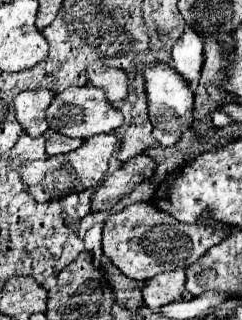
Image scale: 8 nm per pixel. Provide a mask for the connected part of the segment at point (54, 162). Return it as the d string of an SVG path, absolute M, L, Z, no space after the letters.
M105 133L105 135L93 135L83 141L83 145L75 151L69 151L65 155L53 155L45 161L31 161L23 167L19 167L19 173L35 201L53 201L61 199L69 193L79 193L89 187L97 187L103 181L103 175L107 171L109 159L113 151L117 149L117 135L115 133Z

